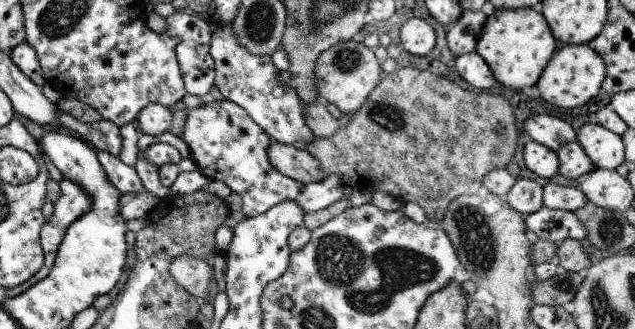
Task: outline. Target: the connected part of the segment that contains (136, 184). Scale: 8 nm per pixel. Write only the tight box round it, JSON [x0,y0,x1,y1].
[95,149,145,193]

